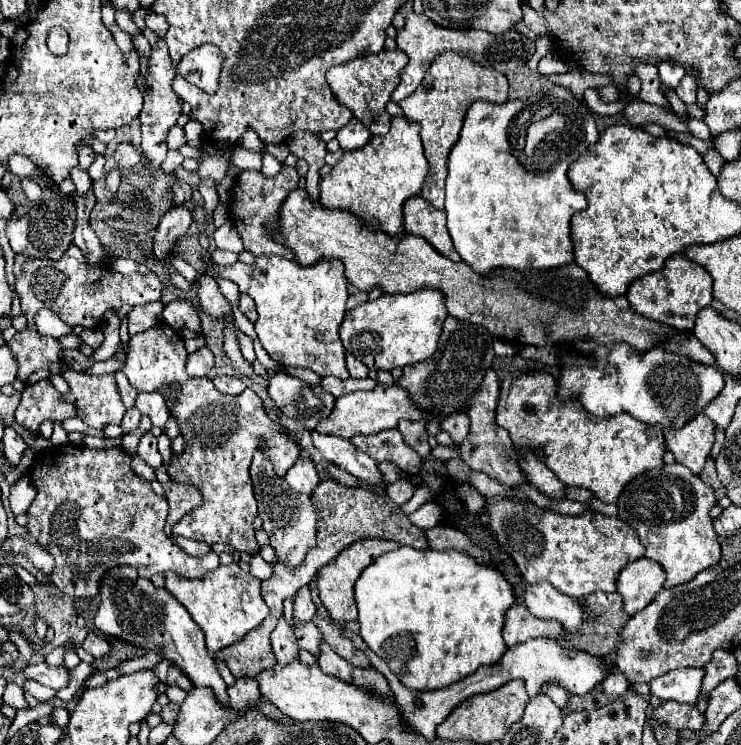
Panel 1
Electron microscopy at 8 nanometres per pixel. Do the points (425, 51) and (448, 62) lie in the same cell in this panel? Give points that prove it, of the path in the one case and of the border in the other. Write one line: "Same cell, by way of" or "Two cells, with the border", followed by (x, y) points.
Two cells, with the border (423, 81), (426, 70), (430, 67), (432, 60), (434, 60), (438, 52), (451, 50), (458, 52), (458, 54), (463, 54), (476, 62)

